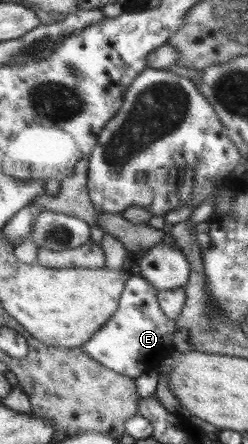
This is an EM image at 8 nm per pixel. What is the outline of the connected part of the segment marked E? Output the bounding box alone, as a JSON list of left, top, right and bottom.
[81,271,176,379]

